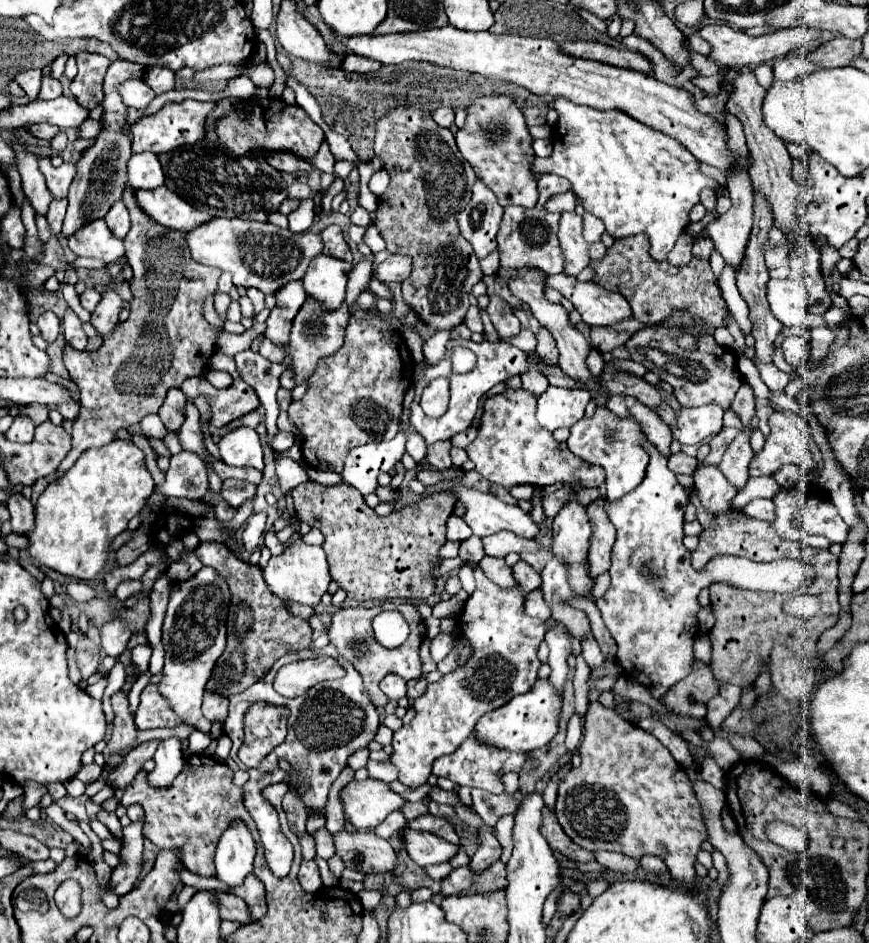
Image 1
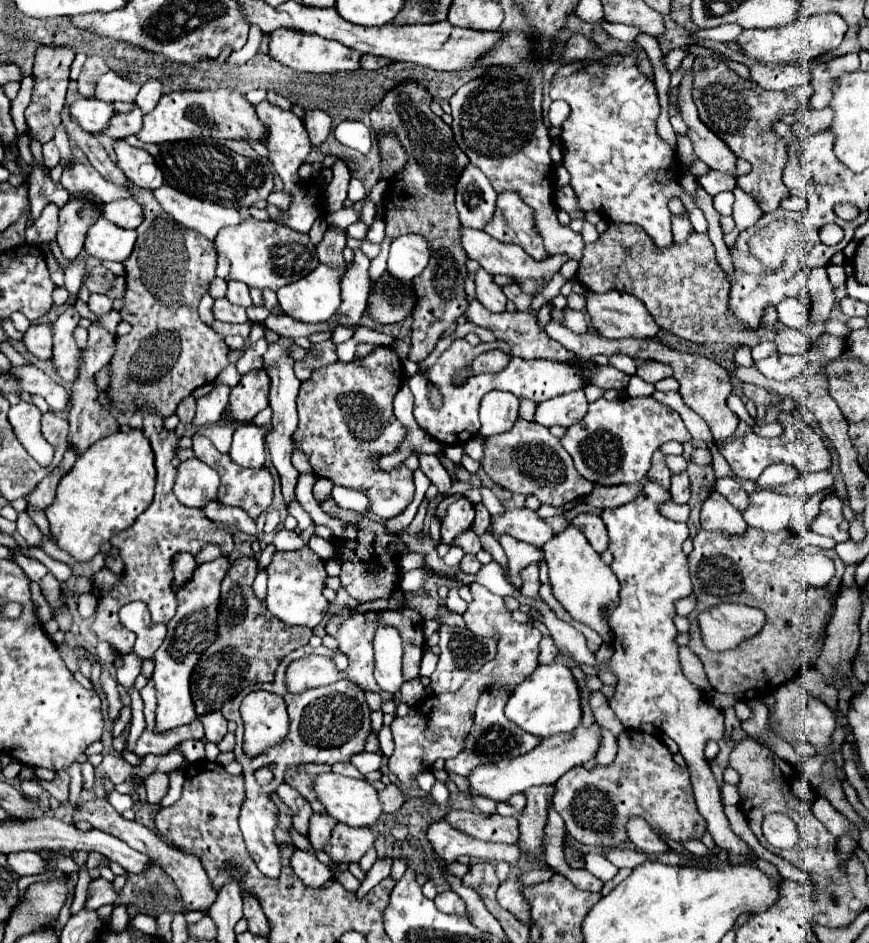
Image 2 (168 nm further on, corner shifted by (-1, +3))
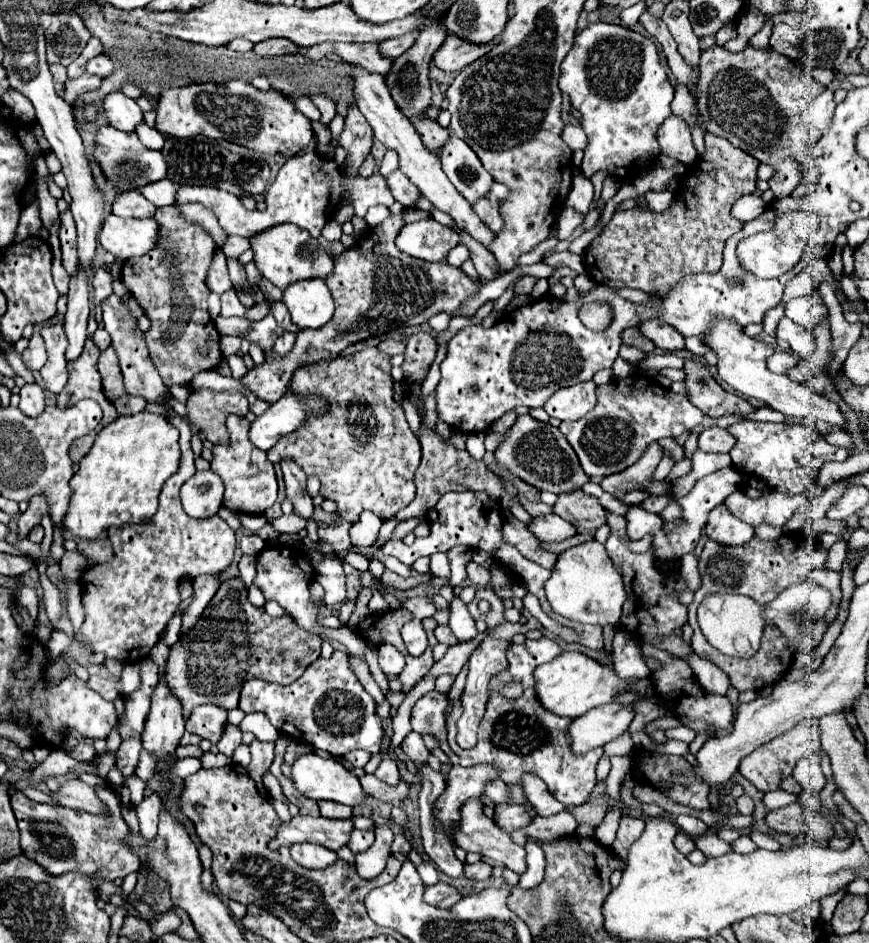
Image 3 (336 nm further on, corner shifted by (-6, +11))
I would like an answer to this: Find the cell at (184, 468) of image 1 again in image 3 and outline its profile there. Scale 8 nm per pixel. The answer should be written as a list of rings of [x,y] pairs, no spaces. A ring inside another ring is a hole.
[[[198,470],[190,480],[182,484],[180,498],[188,516],[204,518],[218,512],[222,506],[224,484],[214,470]]]

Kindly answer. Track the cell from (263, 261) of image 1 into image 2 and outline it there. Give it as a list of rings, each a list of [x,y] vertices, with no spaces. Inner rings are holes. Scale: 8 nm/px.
[[[247,218],[239,226],[227,226],[217,234],[215,248],[217,248],[217,254],[229,258],[229,262],[233,264],[229,278],[245,282],[247,286],[255,286],[259,290],[263,288],[279,290],[311,274],[319,264],[317,250],[311,244],[307,234],[295,232],[271,220],[259,222],[259,220]]]

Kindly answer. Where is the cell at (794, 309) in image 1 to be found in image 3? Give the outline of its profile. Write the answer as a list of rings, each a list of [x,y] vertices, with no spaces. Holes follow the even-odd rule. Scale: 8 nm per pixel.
[[[812,290],[808,296],[788,300],[784,304],[784,308],[786,308],[786,316],[792,322],[796,322],[796,324],[800,324],[800,326],[804,326],[808,330],[814,330],[816,324],[820,322],[820,318],[824,314],[828,314],[828,308],[824,306],[818,290]]]

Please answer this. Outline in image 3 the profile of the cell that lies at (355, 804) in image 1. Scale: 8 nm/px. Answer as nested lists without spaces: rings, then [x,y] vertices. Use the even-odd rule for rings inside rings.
[[[314,752],[304,754],[294,762],[292,782],[298,792],[302,792],[304,796],[308,796],[312,800],[334,800],[334,802],[346,804],[350,808],[362,806],[366,800],[366,792],[358,780],[358,776],[354,776],[350,770],[346,770],[340,762],[330,760],[330,758],[320,758]]]

